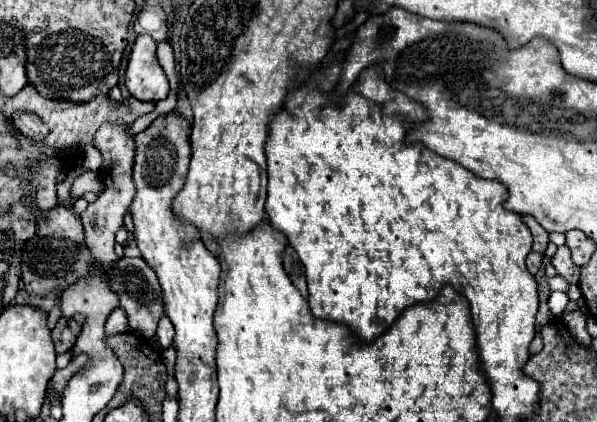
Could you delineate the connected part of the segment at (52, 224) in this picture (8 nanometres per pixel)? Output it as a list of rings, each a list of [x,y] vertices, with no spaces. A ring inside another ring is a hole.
[[[55,206],[45,218],[37,220],[37,234],[41,238],[65,238],[79,246],[85,244],[81,220],[61,206]]]

